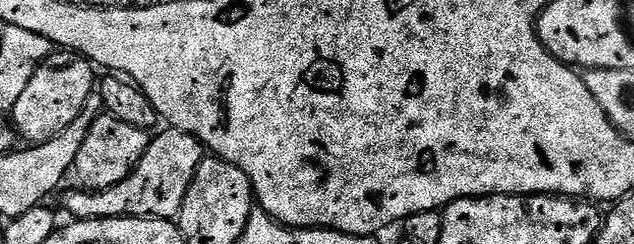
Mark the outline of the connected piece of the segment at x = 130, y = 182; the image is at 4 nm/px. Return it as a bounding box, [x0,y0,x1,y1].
[65,127,207,221]

